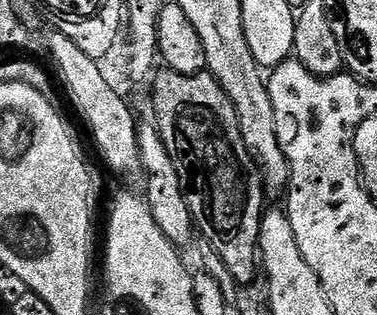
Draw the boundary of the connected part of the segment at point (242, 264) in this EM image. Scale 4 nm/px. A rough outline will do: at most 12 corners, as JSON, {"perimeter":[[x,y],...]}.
{"perimeter":[[210,73],[154,76],[198,234],[257,275],[261,176]]}

